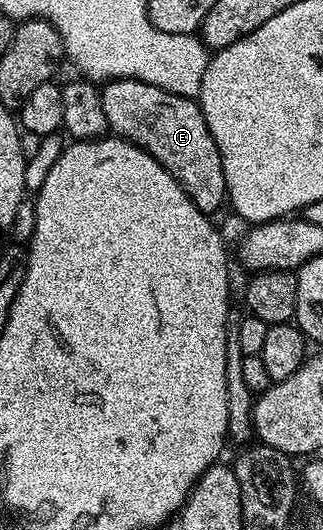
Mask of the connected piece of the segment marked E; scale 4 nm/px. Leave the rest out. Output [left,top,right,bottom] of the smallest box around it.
[101,80,228,214]

